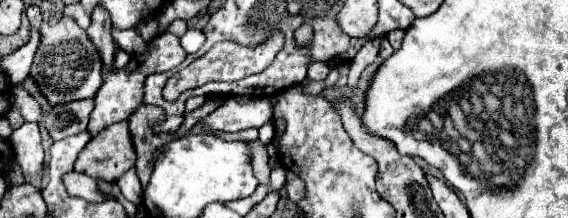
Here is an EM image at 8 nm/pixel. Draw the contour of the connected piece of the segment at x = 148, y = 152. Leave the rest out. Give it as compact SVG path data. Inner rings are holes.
M140 105L138 111L130 117L130 135L132 135L132 145L136 149L136 173L142 183L142 189L148 185L148 179L152 175L152 159L154 151L162 145L162 139L150 133L150 125L154 121L164 119L164 111L160 107L150 107L150 105Z

